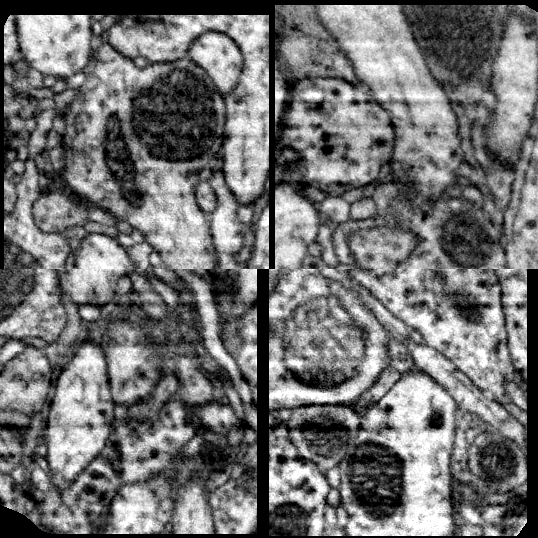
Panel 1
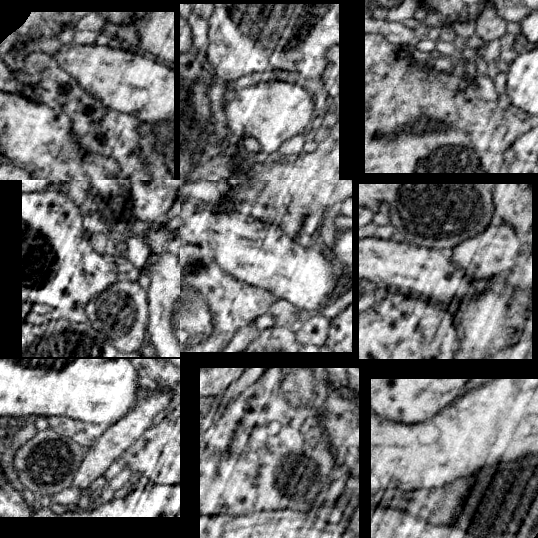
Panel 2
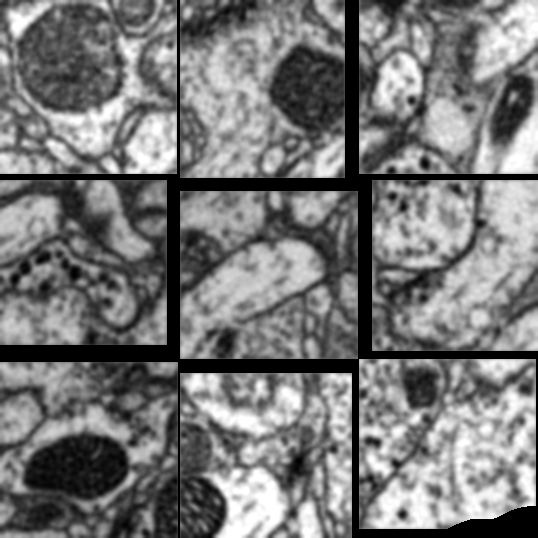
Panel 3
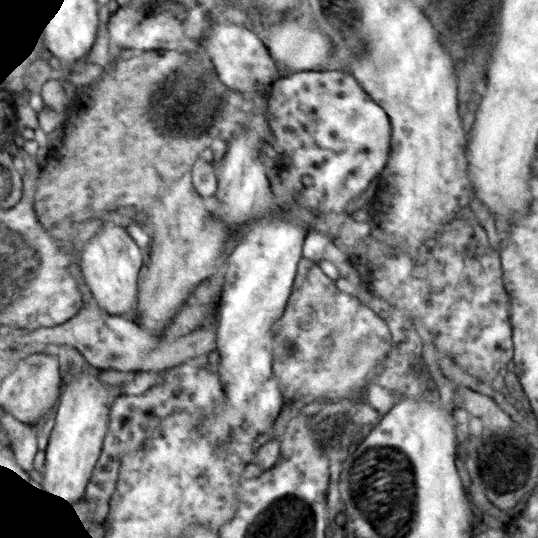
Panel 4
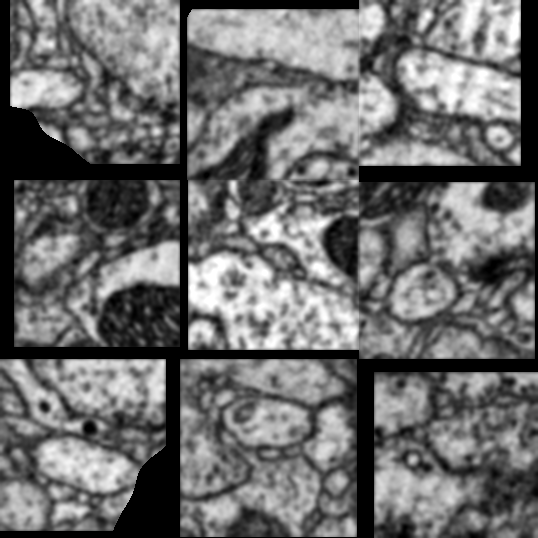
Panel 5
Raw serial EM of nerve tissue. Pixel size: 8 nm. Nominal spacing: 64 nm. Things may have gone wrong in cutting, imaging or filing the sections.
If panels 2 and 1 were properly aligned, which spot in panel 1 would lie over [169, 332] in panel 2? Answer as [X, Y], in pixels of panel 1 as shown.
[338, 379]

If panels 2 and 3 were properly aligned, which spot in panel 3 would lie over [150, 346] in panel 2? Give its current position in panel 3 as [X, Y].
[231, 441]

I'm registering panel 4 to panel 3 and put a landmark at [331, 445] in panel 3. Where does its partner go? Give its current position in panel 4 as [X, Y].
[434, 333]

